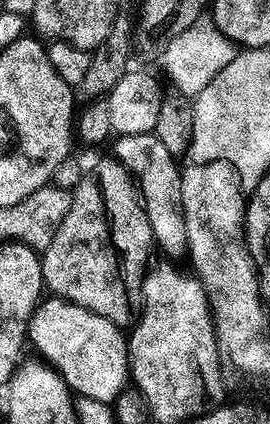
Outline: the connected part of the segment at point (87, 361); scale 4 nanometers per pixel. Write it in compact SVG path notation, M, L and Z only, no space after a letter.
M47 298L32 314L27 335L30 345L34 345L41 352L39 354L42 359L58 372L76 397L97 398L101 402L111 404L122 394L124 388L128 387L127 336L124 329L109 322L109 318L101 318L101 314L93 314L81 306L70 304L67 300Z

